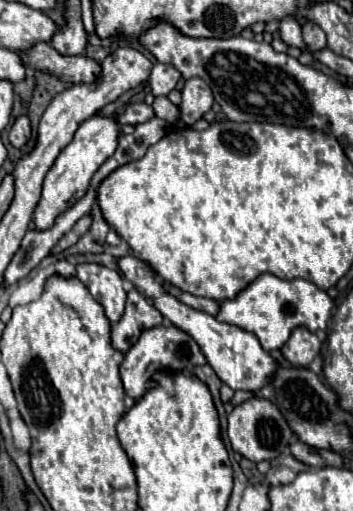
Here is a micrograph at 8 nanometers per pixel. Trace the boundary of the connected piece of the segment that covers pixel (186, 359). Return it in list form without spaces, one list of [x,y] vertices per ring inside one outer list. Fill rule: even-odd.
[[[156,326],[150,330],[144,330],[140,340],[124,354],[124,362],[120,364],[120,378],[124,384],[124,392],[126,396],[138,400],[142,398],[142,394],[154,386],[154,382],[150,380],[150,376],[156,370],[192,370],[194,366],[206,364],[206,356],[202,354],[200,346],[194,342],[194,338],[190,338],[186,332],[178,330],[176,326]]]

